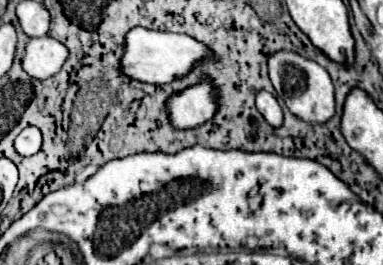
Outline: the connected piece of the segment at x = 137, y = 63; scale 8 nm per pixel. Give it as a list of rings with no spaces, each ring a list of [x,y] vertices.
[[[132,28],[126,36],[126,52],[122,58],[122,70],[126,76],[148,82],[148,84],[170,84],[178,78],[188,76],[196,62],[200,60],[216,60],[216,52],[212,52],[206,44],[198,42],[188,34],[174,34],[174,32],[156,32],[146,28]]]

